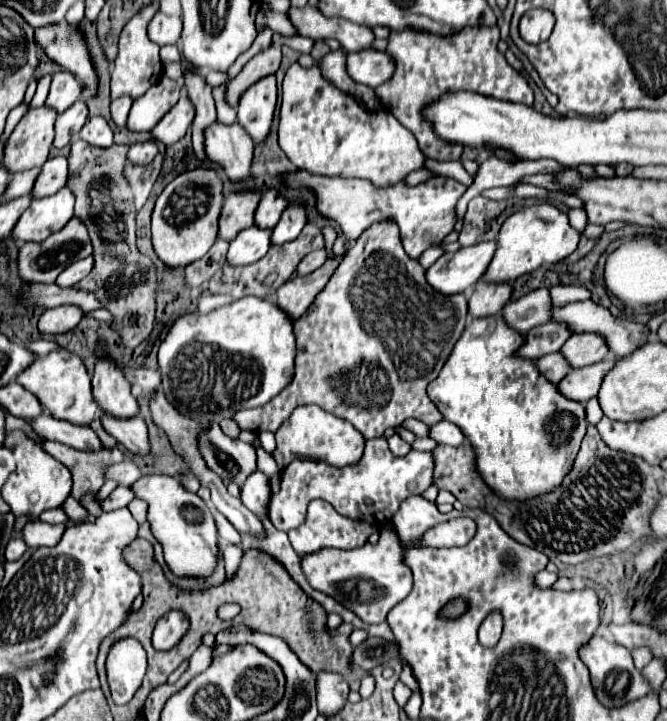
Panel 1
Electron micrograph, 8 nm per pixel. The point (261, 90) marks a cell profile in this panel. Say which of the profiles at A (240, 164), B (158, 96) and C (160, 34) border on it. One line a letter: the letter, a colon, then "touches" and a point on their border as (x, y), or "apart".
A: touches (246, 131)
B: apart
C: apart

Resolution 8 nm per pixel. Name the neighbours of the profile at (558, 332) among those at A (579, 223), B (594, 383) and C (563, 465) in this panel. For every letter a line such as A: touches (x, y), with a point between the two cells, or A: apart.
A: apart
B: apart
C: touches (520, 355)

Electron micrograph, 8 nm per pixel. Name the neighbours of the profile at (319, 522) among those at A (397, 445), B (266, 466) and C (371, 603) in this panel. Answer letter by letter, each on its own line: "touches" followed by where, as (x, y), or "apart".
A: apart
B: apart
C: touches (334, 548)

